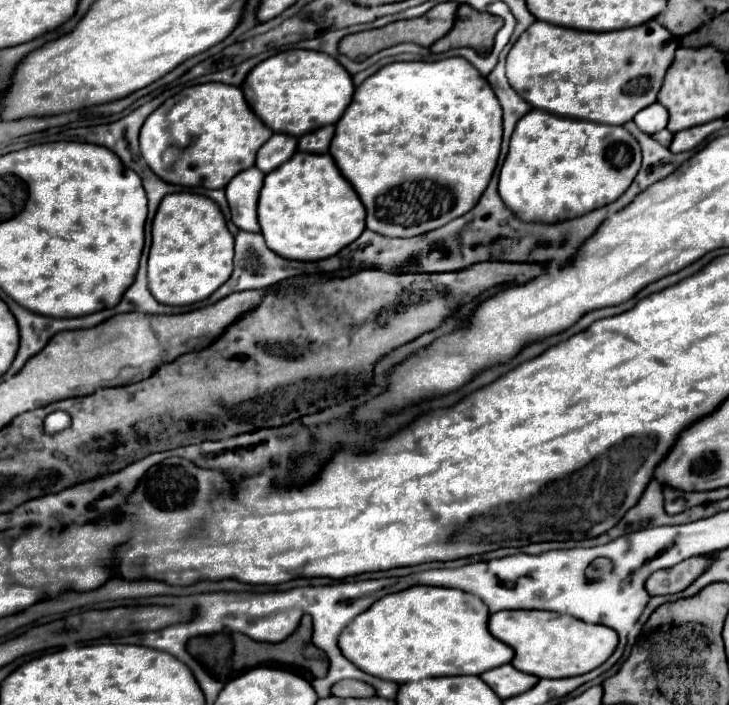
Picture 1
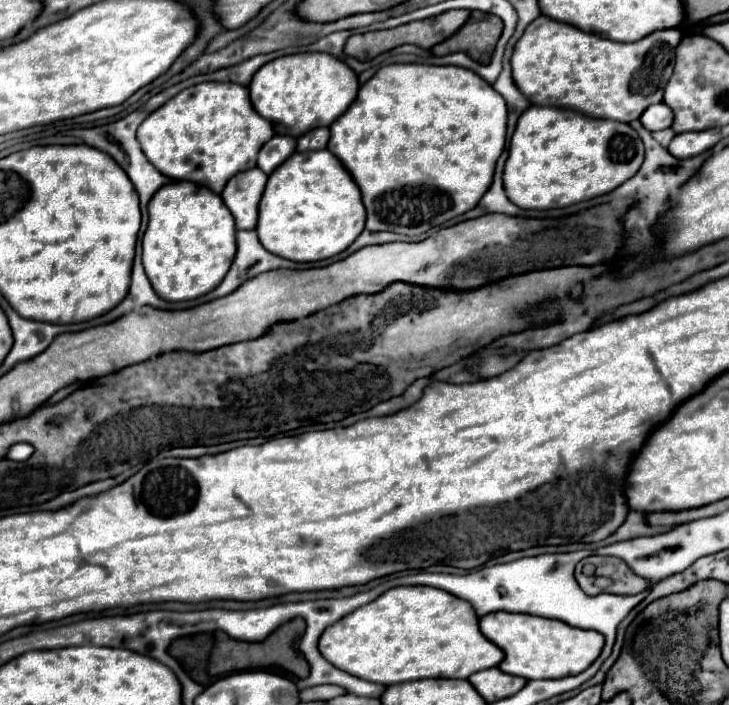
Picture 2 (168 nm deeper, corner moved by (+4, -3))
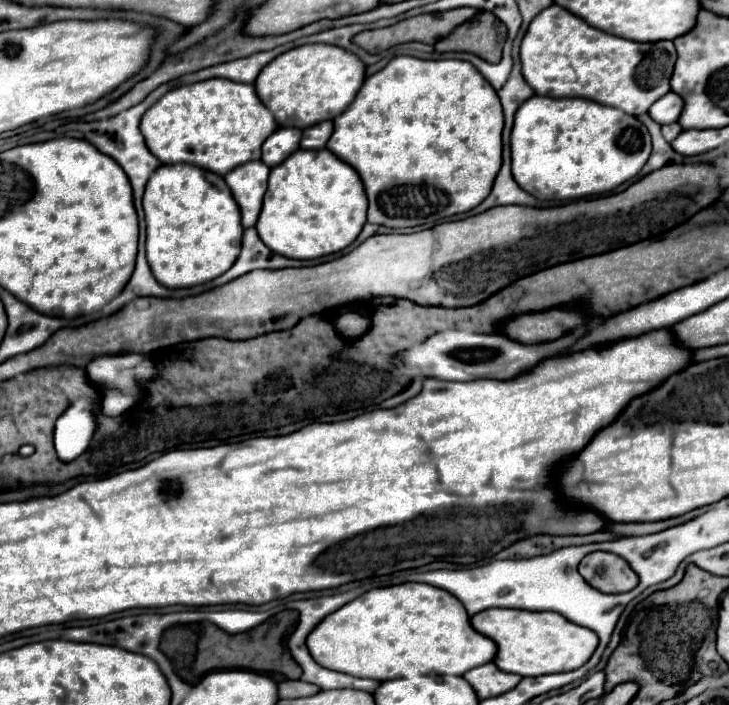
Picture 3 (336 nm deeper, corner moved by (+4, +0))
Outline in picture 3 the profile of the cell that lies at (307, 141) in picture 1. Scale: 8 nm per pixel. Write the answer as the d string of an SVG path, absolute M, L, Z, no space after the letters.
M323 121L313 127L303 129L303 139L301 139L301 149L323 149L325 143L329 141L333 133L333 123Z

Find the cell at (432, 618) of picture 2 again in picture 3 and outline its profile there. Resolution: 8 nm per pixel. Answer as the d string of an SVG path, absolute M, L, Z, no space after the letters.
M401 583L367 591L365 595L337 609L337 613L327 615L313 629L313 633L309 633L307 645L313 653L313 659L319 665L325 665L333 671L349 673L355 677L369 677L377 681L429 673L463 675L469 669L475 669L477 665L493 661L497 653L497 645L471 627L469 615L465 613L461 601L457 601L457 597L453 597L449 591L427 583Z

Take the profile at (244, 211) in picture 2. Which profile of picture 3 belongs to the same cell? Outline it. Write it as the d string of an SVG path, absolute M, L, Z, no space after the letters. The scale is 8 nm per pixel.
M263 161L239 165L237 169L233 169L233 173L225 175L225 183L229 185L233 199L241 209L243 227L253 227L257 223L267 189L267 177L269 167Z

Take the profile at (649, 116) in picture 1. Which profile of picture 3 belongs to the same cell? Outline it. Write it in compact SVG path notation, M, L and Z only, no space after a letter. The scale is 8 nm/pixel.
M671 91L665 97L661 97L661 101L655 101L649 107L651 119L657 121L659 125L675 123L679 119L681 111L683 111L683 99L677 93L671 93Z

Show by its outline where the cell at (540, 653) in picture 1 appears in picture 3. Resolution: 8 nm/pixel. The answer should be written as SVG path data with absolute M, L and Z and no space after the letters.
M485 609L473 615L471 625L481 635L493 639L499 645L495 665L501 671L517 673L521 677L537 677L579 669L583 663L589 661L599 643L597 633L567 621L563 615L553 611L533 613L520 609Z

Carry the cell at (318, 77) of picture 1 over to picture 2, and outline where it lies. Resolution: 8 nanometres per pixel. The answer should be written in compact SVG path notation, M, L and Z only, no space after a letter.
M327 52L279 56L259 68L249 84L253 108L273 124L277 134L291 134L295 138L317 126L331 126L351 106L357 90L357 74L343 60Z

